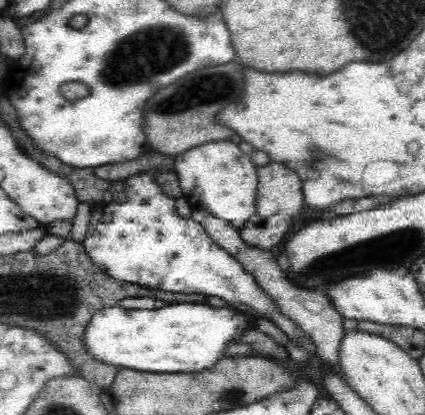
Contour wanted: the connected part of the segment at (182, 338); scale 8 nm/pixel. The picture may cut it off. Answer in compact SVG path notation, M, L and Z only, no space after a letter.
M167 305L161 309L121 309L109 307L101 309L91 317L91 323L85 327L81 337L85 353L89 353L95 361L103 365L113 365L117 369L133 369L135 373L199 373L203 369L211 369L217 365L221 357L225 357L225 347L233 341L233 337L241 335L245 325L249 325L249 315L235 313L231 309L215 309L209 305Z

